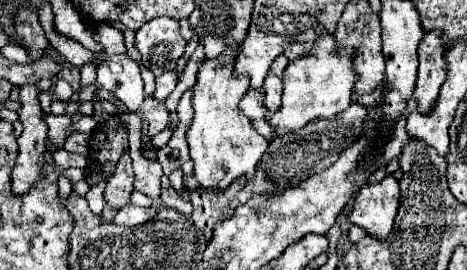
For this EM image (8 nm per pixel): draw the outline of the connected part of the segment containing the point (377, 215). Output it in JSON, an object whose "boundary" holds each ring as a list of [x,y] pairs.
{"boundary":[[[386,176],[378,184],[366,184],[358,192],[348,220],[376,240],[386,238],[398,210],[398,192],[398,180],[394,176]]]}

